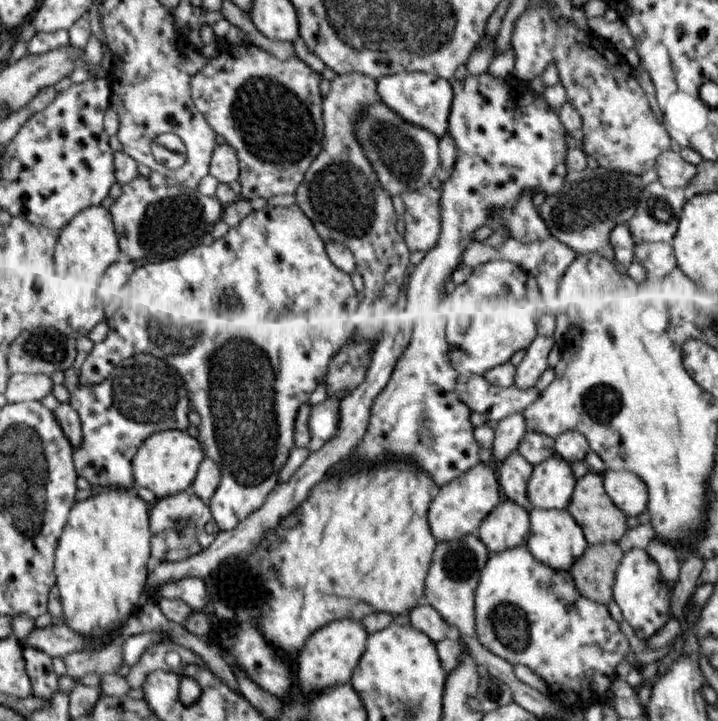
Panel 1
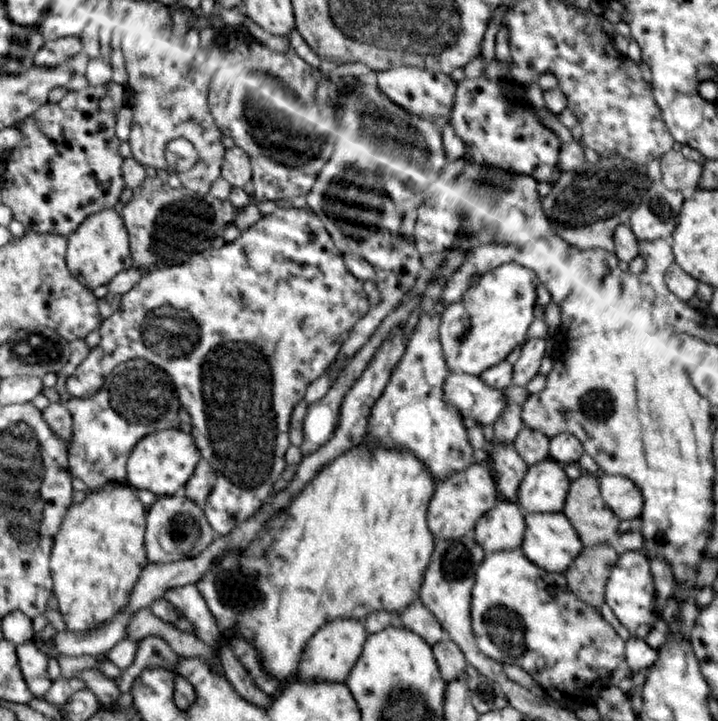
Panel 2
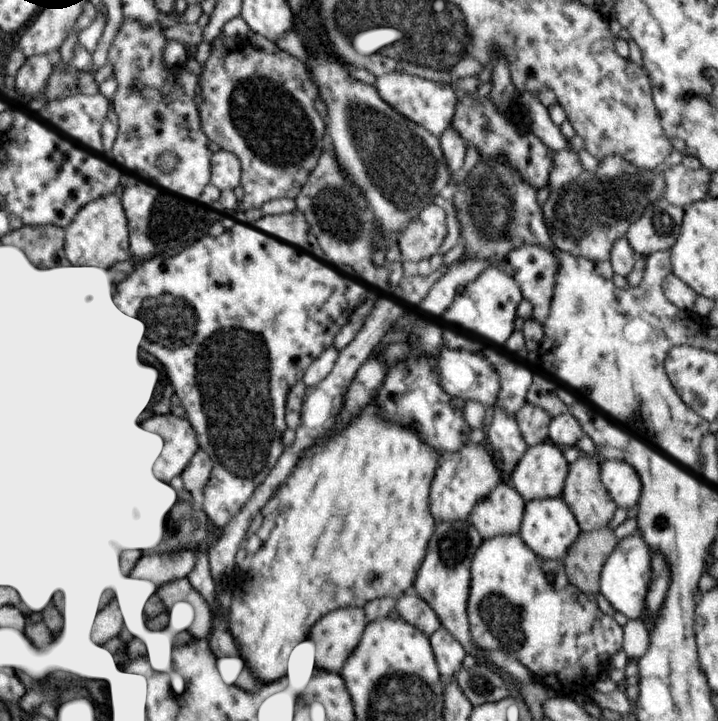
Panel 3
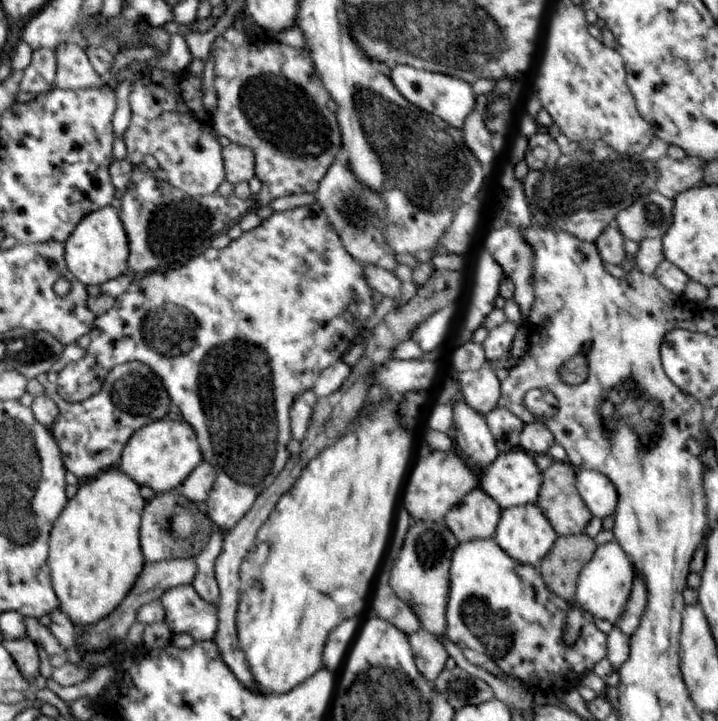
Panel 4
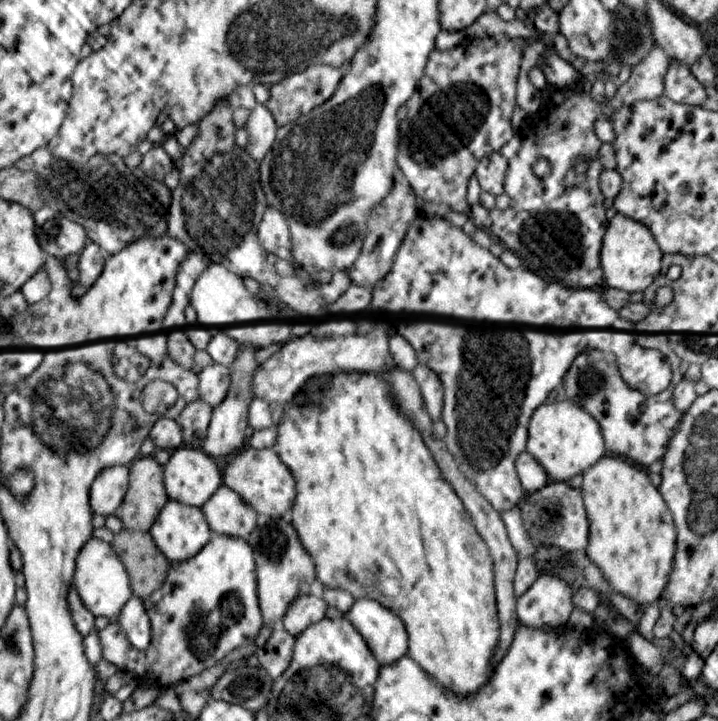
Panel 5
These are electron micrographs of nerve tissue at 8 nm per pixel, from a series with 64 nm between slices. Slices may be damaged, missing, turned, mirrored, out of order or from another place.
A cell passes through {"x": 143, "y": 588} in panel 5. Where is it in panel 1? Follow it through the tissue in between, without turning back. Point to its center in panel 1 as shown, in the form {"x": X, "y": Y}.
{"x": 594, "y": 573}

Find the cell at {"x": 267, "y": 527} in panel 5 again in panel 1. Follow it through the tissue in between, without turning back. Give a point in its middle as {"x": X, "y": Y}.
{"x": 451, "y": 583}

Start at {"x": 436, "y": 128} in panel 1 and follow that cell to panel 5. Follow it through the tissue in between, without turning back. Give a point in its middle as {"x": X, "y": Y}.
{"x": 298, "y": 93}

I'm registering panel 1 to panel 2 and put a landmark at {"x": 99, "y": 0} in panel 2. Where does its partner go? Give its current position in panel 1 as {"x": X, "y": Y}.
{"x": 97, "y": 2}

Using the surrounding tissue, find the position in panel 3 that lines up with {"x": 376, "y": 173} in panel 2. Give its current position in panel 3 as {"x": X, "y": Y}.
{"x": 364, "y": 181}

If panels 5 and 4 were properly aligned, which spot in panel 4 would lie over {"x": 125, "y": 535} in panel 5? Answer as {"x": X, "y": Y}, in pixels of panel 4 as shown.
{"x": 579, "y": 539}

